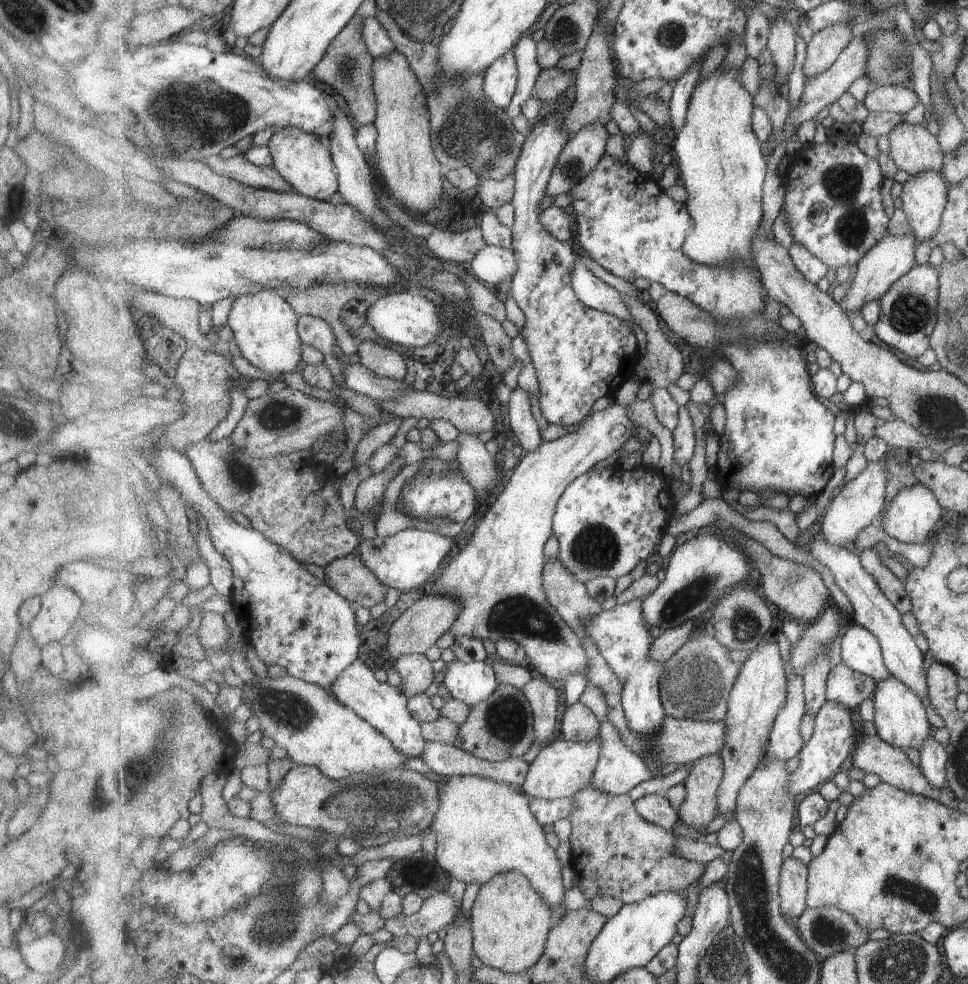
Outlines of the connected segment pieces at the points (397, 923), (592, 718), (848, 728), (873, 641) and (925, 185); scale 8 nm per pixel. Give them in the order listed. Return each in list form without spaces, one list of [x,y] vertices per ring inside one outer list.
[[[443,890],[431,898],[424,899],[417,914],[407,916],[400,913],[396,917],[390,916],[389,920],[386,920],[385,928],[395,937],[412,936],[422,939],[431,932],[437,934],[443,928],[451,927],[459,912],[455,898]]]
[[[577,702],[566,706],[561,720],[561,732],[565,739],[573,742],[591,742],[600,734],[602,722],[585,704]]]
[[[827,701],[815,717],[814,722],[812,737],[798,754],[798,757],[801,758],[799,770],[792,772],[791,782],[789,782],[789,792],[793,792],[795,795],[813,790],[819,784],[831,780],[839,770],[843,770],[843,764],[847,760],[851,760],[857,750],[858,742],[855,738],[855,730],[859,727],[853,726],[853,716],[847,706],[839,704],[839,702]]]
[[[857,624],[850,626],[839,640],[837,648],[842,662],[847,666],[871,676],[877,682],[892,676],[887,668],[881,643],[873,632]]]
[[[927,170],[910,176],[902,184],[900,200],[907,213],[912,232],[919,243],[935,238],[941,228],[944,210],[948,206],[948,188],[941,172]]]

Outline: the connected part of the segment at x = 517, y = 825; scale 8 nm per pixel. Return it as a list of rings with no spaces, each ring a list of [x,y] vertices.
[[[471,774],[447,777],[447,782],[440,784],[440,808],[432,824],[432,830],[437,836],[435,857],[445,872],[467,885],[473,882],[484,885],[503,872],[522,872],[529,877],[534,888],[544,897],[545,903],[549,904],[549,908],[563,916],[568,913],[565,906],[568,888],[564,885],[564,866],[558,849],[551,848],[547,842],[545,826],[531,810],[531,799],[521,787],[491,778]]]

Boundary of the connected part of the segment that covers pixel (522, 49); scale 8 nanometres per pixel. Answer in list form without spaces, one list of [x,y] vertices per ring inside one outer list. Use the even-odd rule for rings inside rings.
[[[525,34],[513,48],[517,56],[517,64],[520,72],[520,80],[516,95],[512,98],[512,103],[506,108],[509,116],[515,118],[521,113],[521,106],[534,96],[534,88],[542,71],[542,66],[538,61],[538,42],[533,40],[533,36]]]

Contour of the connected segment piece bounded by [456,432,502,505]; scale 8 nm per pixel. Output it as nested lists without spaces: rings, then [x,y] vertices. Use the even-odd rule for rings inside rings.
[[[459,432],[456,440],[459,442],[459,454],[458,454],[458,462],[460,465],[460,471],[462,475],[465,477],[465,480],[469,481],[469,484],[473,485],[475,488],[475,492],[477,492],[477,504],[484,504],[485,499],[489,494],[491,494],[491,490],[494,490],[496,486],[499,486],[499,478],[501,478],[502,471],[500,473],[497,471],[495,464],[495,456],[491,454],[491,452],[487,452],[487,448],[485,448],[485,443],[479,440],[479,436],[477,434],[467,434],[467,432]]]

